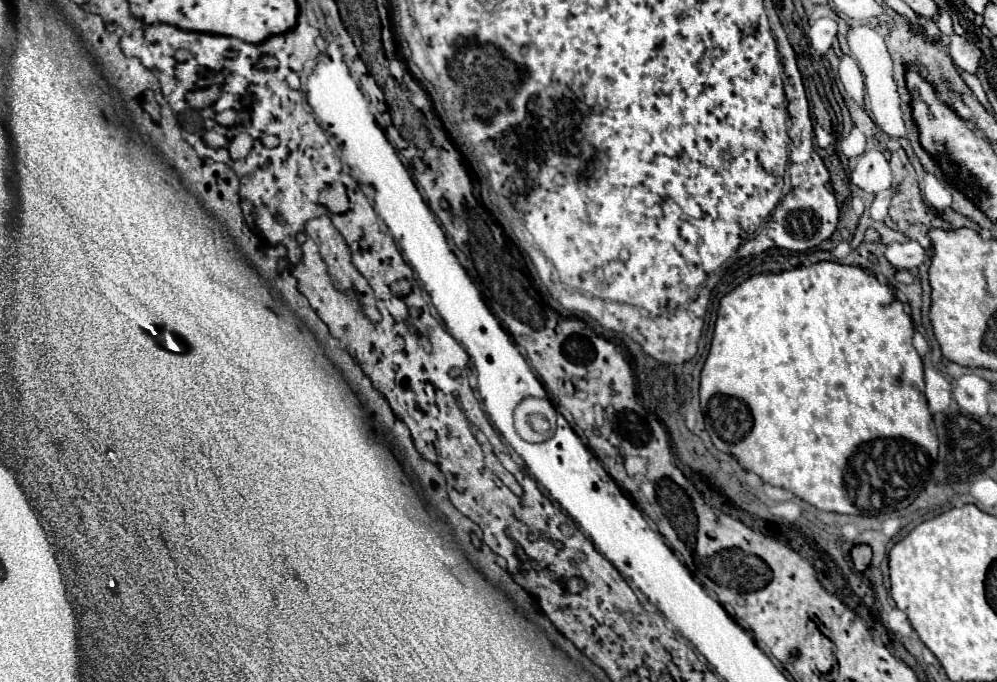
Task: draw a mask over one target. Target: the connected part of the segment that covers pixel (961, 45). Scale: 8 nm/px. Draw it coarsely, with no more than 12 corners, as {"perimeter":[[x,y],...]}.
{"perimeter":[[961,35],[949,37],[953,63],[975,73],[979,49]]}

